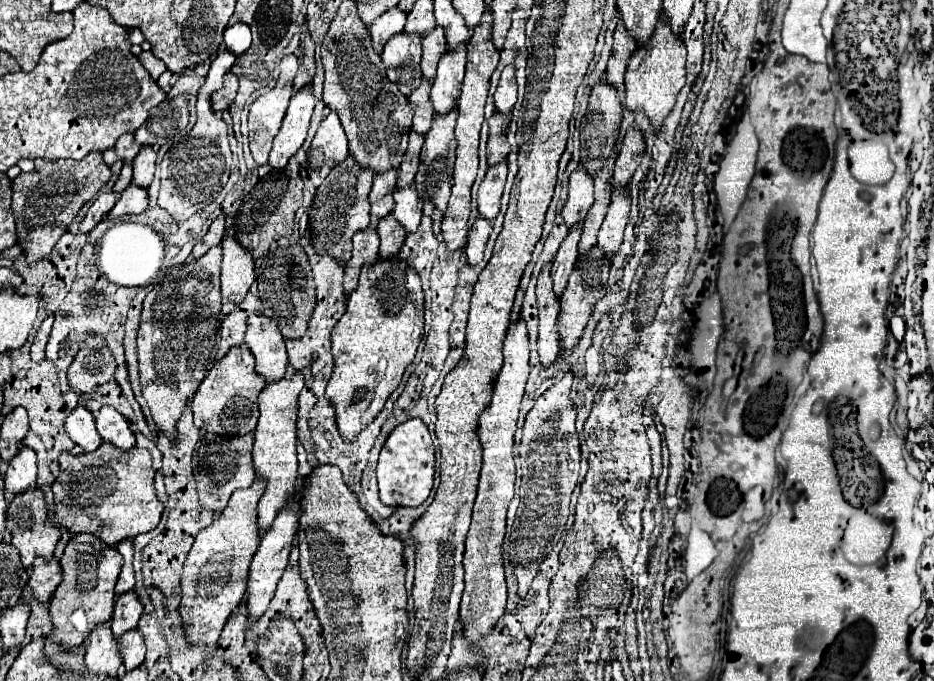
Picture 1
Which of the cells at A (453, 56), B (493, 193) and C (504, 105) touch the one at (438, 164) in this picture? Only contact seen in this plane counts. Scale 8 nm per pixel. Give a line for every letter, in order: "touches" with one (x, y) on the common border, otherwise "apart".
A: touches (447, 112)
B: apart
C: apart

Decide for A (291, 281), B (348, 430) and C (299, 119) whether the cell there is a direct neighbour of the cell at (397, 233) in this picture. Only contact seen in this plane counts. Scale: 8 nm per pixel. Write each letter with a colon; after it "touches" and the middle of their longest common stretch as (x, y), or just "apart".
A: apart
B: touches (387, 258)
C: apart

